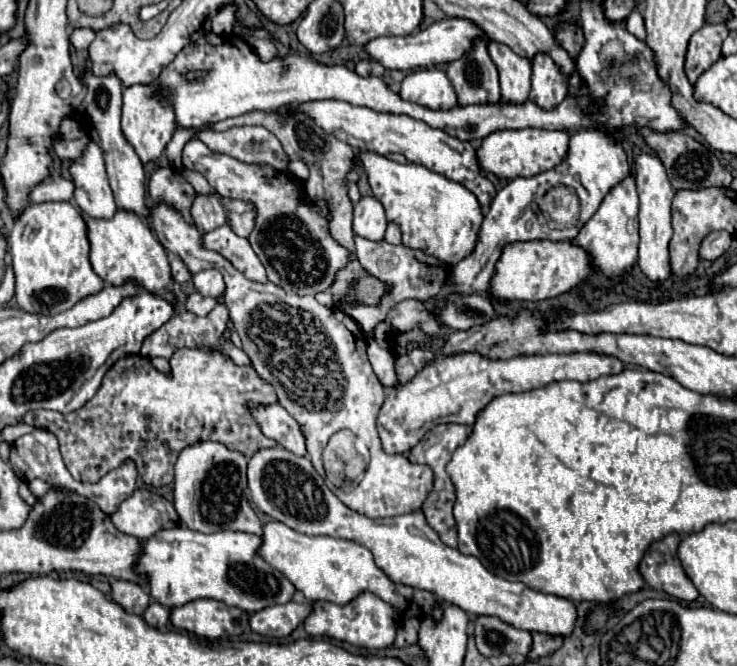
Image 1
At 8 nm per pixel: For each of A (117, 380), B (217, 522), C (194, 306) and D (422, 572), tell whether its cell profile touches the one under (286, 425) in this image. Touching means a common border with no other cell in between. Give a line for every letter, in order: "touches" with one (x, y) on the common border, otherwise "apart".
A: touches (257, 425)
B: apart
C: apart
D: touches (290, 450)

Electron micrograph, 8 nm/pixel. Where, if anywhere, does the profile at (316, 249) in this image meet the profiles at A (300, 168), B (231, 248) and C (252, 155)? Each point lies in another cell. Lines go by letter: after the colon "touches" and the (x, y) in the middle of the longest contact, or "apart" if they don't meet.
A: touches (294, 175)
B: touches (258, 258)
C: touches (237, 158)

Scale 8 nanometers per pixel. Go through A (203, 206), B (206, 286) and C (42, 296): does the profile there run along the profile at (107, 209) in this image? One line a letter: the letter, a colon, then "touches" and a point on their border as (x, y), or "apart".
A: apart
B: apart
C: touches (77, 206)

